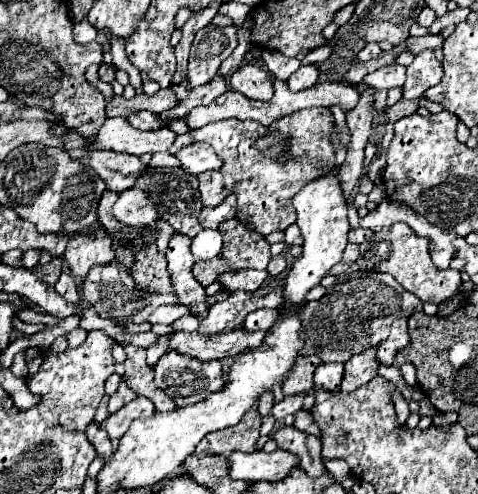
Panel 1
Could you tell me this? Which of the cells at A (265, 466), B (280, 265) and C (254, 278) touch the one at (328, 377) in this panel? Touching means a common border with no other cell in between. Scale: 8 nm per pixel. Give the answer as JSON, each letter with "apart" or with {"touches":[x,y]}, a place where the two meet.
{"A":"apart","B":"apart","C":"apart"}

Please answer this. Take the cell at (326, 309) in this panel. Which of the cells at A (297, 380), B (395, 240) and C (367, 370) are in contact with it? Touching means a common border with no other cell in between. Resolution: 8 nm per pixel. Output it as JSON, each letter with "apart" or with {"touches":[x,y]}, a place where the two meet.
{"A":{"touches":[312,354]},"B":{"touches":[395,280]},"C":{"touches":[361,352]}}

